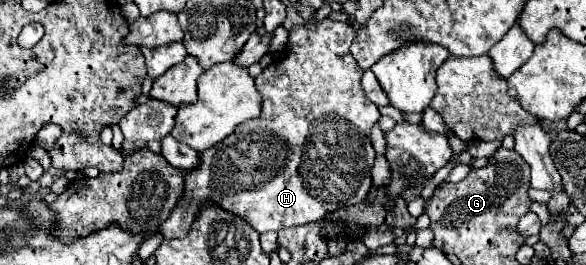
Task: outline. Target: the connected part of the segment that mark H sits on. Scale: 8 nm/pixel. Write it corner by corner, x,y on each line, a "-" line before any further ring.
330,19
320,23
308,21
290,31
288,47
292,49
256,77
256,87
264,97
260,117
244,121
228,139
224,139
224,143
202,153
200,167
190,171
186,179
184,197
160,227
160,233
166,239
180,239
188,233
198,213
198,203
206,197
226,211
248,219
258,233
314,223
332,211
362,203
368,197
372,183
370,169
376,157
370,145
370,129
380,119
380,113
360,87
364,69
350,53
352,39
354,29
348,23

